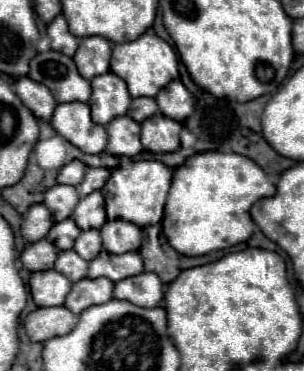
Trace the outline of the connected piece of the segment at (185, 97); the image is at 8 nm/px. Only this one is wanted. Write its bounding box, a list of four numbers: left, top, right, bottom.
[156,80,194,122]

